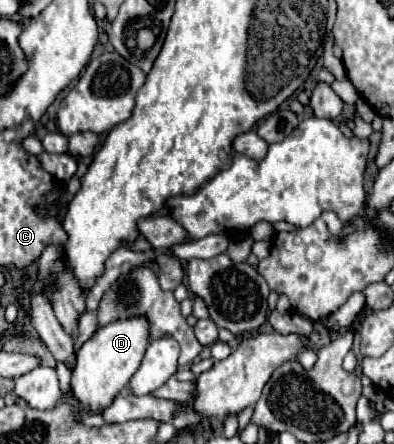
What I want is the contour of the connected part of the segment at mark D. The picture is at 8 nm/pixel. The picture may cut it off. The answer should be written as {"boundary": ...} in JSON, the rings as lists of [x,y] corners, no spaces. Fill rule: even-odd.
{"boundary":[[[145,315],[129,317],[129,319],[117,319],[105,327],[99,327],[77,351],[77,365],[75,365],[73,375],[71,375],[73,393],[79,399],[81,407],[91,409],[91,411],[103,411],[103,405],[107,405],[107,401],[113,401],[115,393],[119,393],[129,383],[131,375],[139,369],[141,359],[147,351],[147,343],[149,343],[149,319]]]}

